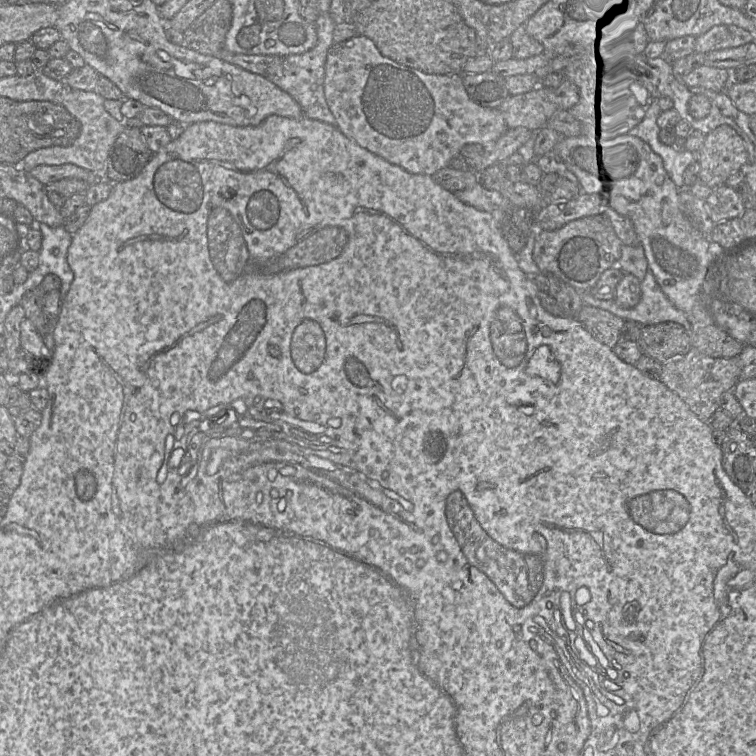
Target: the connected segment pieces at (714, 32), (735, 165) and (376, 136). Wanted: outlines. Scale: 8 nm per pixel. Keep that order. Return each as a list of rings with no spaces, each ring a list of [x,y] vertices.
[[[717,25],[695,37],[694,52],[705,54],[715,50],[734,48],[752,41],[746,30],[735,25]]]
[[[721,125],[705,135],[695,161],[698,180],[714,189],[747,163],[748,154],[740,136],[730,126]]]
[[[357,34],[340,43],[334,43],[329,49],[325,64],[324,93],[328,106],[336,119],[336,127],[338,127],[345,136],[371,153],[392,164],[400,166],[409,173],[431,176],[437,171],[449,167],[452,158],[460,154],[461,148],[466,144],[477,144],[482,147],[490,146],[508,129],[502,114],[497,108],[482,107],[469,98],[464,88],[462,78],[462,74],[430,74],[398,63],[383,56],[370,38]]]

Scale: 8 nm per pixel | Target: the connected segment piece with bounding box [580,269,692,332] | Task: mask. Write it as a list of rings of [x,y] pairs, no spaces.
[[[648,269],[641,283],[641,299],[632,308],[622,308],[612,300],[600,300],[588,292],[580,292],[583,305],[607,310],[623,320],[632,320],[643,326],[663,322],[674,322],[692,331],[692,323],[686,314],[678,310],[666,297],[657,284],[653,273]]]

